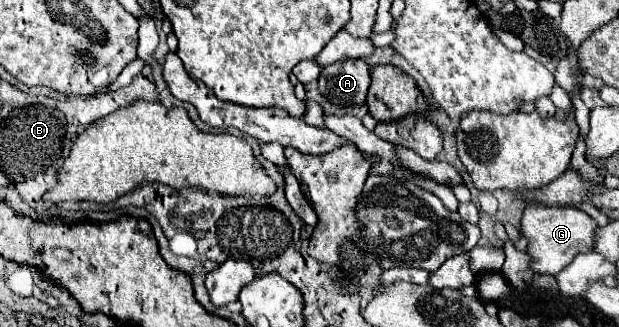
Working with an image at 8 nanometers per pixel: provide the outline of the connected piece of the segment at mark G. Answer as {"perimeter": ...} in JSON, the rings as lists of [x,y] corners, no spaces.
{"perimeter":[[[528,205],[522,215],[520,235],[528,239],[526,253],[530,257],[530,269],[540,275],[560,273],[560,269],[564,269],[576,255],[592,251],[596,229],[596,223],[580,209]]]}

